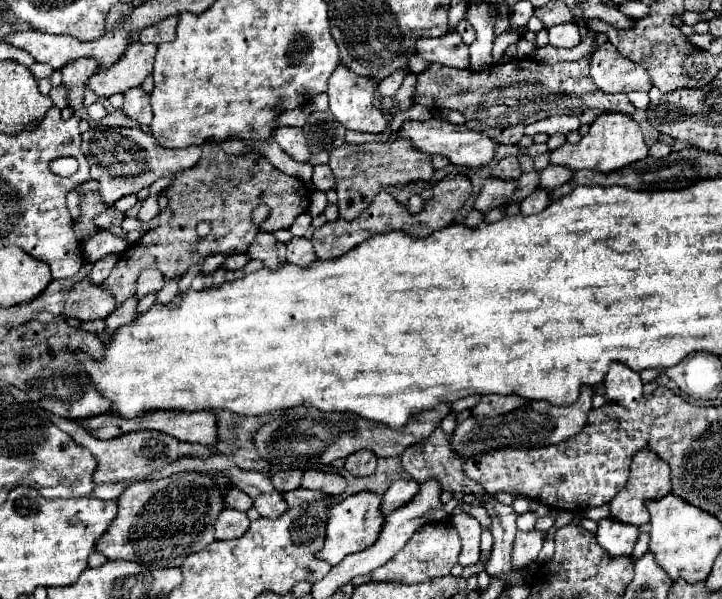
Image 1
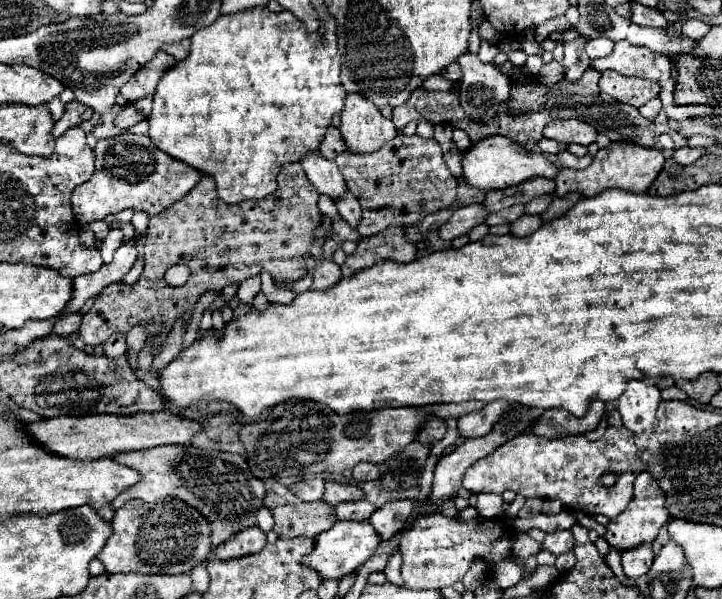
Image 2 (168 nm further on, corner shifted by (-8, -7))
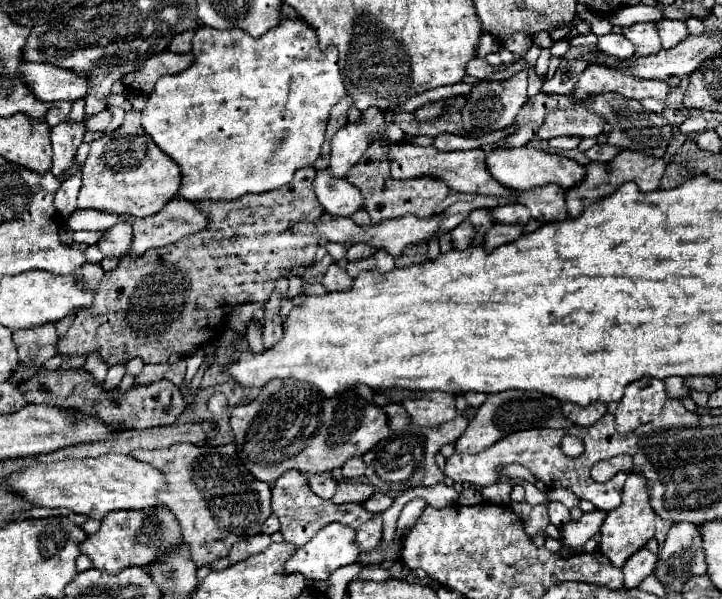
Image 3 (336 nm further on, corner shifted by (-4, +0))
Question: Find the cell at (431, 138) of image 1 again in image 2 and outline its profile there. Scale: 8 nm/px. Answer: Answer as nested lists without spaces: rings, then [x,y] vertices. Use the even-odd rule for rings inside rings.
[[[500,135],[486,137],[486,139],[480,139],[478,143],[472,143],[470,149],[460,153],[460,157],[462,157],[462,169],[464,169],[466,183],[470,183],[472,187],[484,189],[484,191],[506,189],[510,185],[518,185],[536,175],[554,179],[554,173],[558,171],[558,167],[548,163],[544,155],[528,151],[528,149],[520,147],[516,141],[512,141],[508,137],[500,137]]]

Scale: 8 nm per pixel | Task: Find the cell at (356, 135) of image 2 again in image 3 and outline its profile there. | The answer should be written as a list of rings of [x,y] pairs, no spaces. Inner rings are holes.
[[[372,108],[368,112],[362,112],[360,122],[346,122],[344,128],[336,132],[332,138],[332,158],[330,158],[330,172],[334,178],[346,178],[348,170],[362,158],[364,150],[368,148],[366,134],[370,130],[378,130],[386,134],[392,140],[406,142],[406,134],[396,124],[384,124],[384,114],[380,114],[378,108]]]

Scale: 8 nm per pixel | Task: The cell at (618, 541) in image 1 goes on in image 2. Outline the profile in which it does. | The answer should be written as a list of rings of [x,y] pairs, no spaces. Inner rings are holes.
[[[640,543],[638,547],[626,549],[622,553],[622,569],[624,575],[630,579],[638,579],[640,575],[644,575],[650,565],[652,565],[654,553],[652,553],[652,543]]]

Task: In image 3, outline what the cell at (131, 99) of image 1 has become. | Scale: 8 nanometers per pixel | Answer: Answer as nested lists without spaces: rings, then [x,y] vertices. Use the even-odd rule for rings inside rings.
[[[104,110],[102,114],[96,114],[94,118],[88,118],[84,124],[86,124],[86,132],[104,132],[106,126],[110,124],[110,112]]]

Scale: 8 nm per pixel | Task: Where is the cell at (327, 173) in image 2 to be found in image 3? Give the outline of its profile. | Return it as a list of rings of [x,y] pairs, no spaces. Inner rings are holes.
[[[330,170],[316,172],[314,190],[324,210],[332,216],[350,216],[364,208],[362,194],[352,184],[348,184],[346,178],[332,178]]]

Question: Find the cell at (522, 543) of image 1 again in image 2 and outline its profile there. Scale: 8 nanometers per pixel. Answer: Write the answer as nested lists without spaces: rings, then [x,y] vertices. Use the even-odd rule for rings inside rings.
[[[558,531],[558,533],[550,533],[546,535],[546,539],[542,541],[542,549],[550,551],[552,555],[562,555],[562,553],[568,553],[574,545],[574,539],[572,539],[572,533],[570,531]]]

